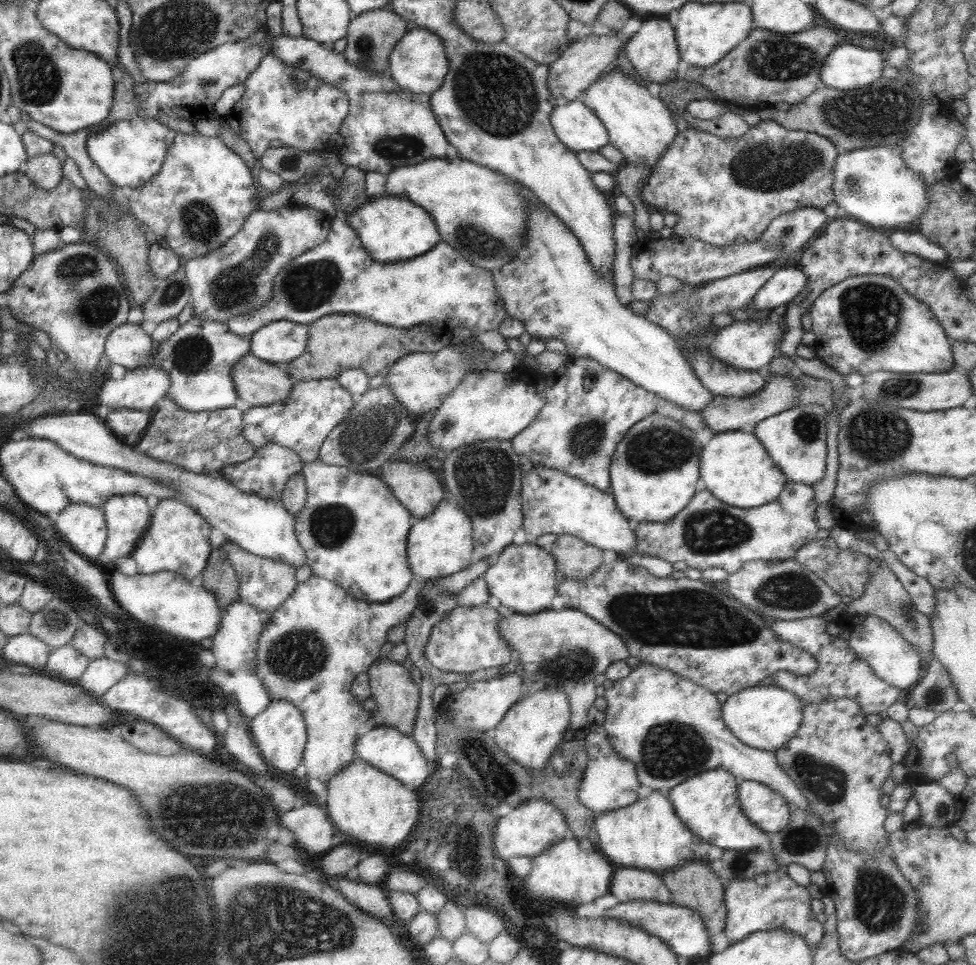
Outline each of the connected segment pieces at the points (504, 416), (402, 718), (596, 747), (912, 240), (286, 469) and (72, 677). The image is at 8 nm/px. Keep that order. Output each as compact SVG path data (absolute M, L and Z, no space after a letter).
M472 372L433 410L427 439L434 448L443 450L445 454L475 442L511 441L538 416L544 406L548 385L549 382L544 383L544 380L530 385L524 381L506 381L501 372Z
M382 656L370 666L368 676L371 699L376 703L376 710L371 713L369 719L378 727L394 727L402 731L402 734L410 736L414 730L420 701L419 686L414 680L414 675L401 663Z
M590 724L588 728L590 733L585 738L584 746L589 759L579 786L579 801L595 816L634 804L638 800L638 788L641 786L634 763L614 752L614 747L610 745L608 734L602 726L595 727Z
M896 230L889 236L892 246L902 253L917 255L928 262L943 263L947 261L946 252L936 246L930 239L924 237L917 230Z
M271 442L259 450L256 450L254 456L241 463L236 463L221 470L218 470L214 476L225 478L231 482L236 488L248 494L255 494L262 498L280 499L282 491L292 475L301 473L303 462L298 454L293 450L288 450L279 444Z
M69 643L52 650L45 665L48 674L54 678L75 684L82 677L88 663L89 660Z

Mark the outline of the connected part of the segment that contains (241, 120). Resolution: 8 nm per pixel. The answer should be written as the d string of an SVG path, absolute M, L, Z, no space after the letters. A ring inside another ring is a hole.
M273 54L266 55L258 68L245 80L246 85L242 98L234 104L232 111L224 116L223 120L248 143L256 158L260 158L265 150L273 145L290 147L296 150L315 152L325 151L331 147L330 136L338 132L346 115L349 113L349 98L337 86L321 82L307 70L286 66ZM295 82L301 82L304 89L295 89Z

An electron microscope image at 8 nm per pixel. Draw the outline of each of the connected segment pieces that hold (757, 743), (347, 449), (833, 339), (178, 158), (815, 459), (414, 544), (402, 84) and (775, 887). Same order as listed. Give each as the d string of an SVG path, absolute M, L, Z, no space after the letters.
M774 685L751 687L732 694L721 704L721 716L732 734L745 743L768 753L774 753L796 735L802 722L803 703L798 696Z
M385 380L382 386L369 388L362 396L355 398L355 405L350 409L348 416L332 430L322 443L319 459L329 466L342 466L358 473L377 473L394 456L395 452L408 442L415 429L414 420L390 392L387 380Z
M869 274L847 278L819 294L809 314L812 318L811 331L816 336L812 347L816 351L816 358L842 375L852 372L867 375L876 371L932 374L952 370L955 366L952 341L946 336L930 307L908 294L892 277Z
M177 132L161 169L154 178L133 190L128 198L128 208L138 222L154 232L158 246L173 250L184 263L202 257L210 250L216 251L229 242L242 229L250 214L260 208L262 196L250 167L221 138Z
M817 404L794 406L757 424L755 435L786 481L813 486L824 479L827 455L828 413Z
M440 502L430 516L419 519L410 527L407 538L407 557L414 578L426 583L468 568L475 559L472 531L469 515L448 502Z
M411 26L389 54L387 72L402 91L414 94L422 92L432 94L438 90L448 72L448 57L441 37L430 30Z
M780 867L750 879L731 879L725 888L727 917L725 933L730 944L740 942L750 934L762 930L784 929L796 934L814 948L824 936L823 924L812 911L806 887L798 885L788 876L787 869Z

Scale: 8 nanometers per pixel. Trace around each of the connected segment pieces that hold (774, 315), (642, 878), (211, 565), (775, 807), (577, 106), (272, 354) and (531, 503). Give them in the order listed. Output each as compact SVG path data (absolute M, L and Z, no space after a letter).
M782 305L773 308L766 317L753 317L752 321L736 321L730 326L723 326L708 343L709 354L736 370L757 371L770 364L786 330L783 322L786 307Z
M616 868L609 892L618 902L652 901L671 903L671 894L661 874L636 868Z
M221 545L211 550L206 568L202 573L202 586L209 590L224 611L239 598L239 582L232 565L227 561Z
M739 782L737 797L742 813L767 834L780 832L790 820L792 810L787 800L761 782Z
M577 98L559 102L550 120L558 140L575 153L596 152L609 143L606 127L598 115Z
M277 320L262 326L250 337L250 350L256 358L270 364L285 364L298 358L305 350L308 325Z
M532 468L521 476L523 529L528 542L542 535L570 535L602 550L612 550L620 556L633 554L637 534L629 518L618 510L615 498L608 491L598 490L590 483L558 470Z

